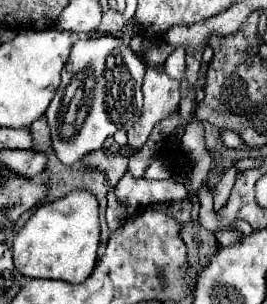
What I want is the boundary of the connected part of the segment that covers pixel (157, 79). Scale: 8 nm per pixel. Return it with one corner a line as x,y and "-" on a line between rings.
134,36
128,46
142,58
142,62
146,66
146,74
144,74
144,82
142,82
142,92
144,92
142,116
128,130
128,144
132,148
140,148
148,140
154,124
178,110
178,104
180,104
180,82
170,78
166,74
164,66
160,66
160,68
150,66
150,62
146,58
146,52
150,48
150,40
148,38

